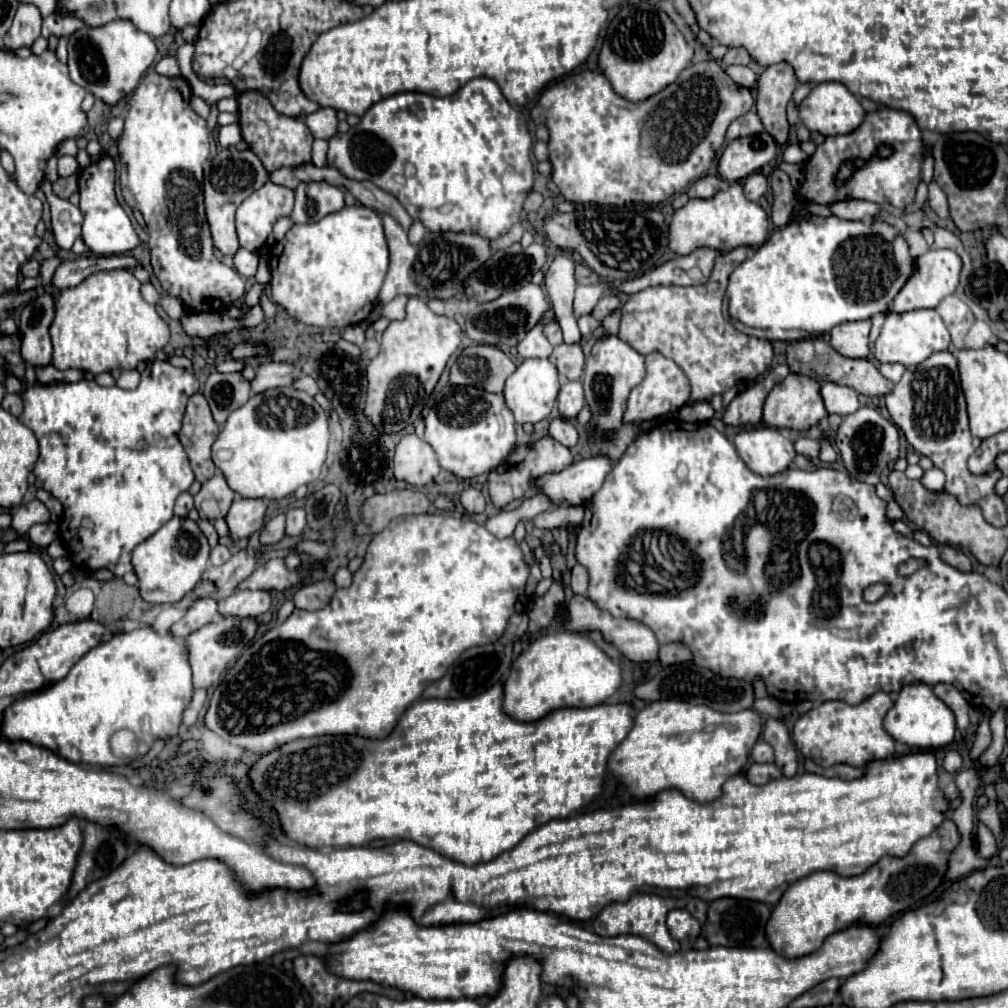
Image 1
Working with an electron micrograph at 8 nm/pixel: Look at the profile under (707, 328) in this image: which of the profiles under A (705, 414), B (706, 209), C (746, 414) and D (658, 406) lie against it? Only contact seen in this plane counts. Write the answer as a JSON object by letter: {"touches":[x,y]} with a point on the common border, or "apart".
{"A":{"touches":[699,401]},"B":{"touches":[737,247]},"C":{"touches":[761,375]},"D":{"touches":[678,365]}}

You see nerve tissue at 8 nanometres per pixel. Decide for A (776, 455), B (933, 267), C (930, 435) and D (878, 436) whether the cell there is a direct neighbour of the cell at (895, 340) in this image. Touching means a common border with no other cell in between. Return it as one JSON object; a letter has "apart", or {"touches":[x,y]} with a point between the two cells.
{"A":"apart","B":{"touches":[910,310]},"C":{"touches":[928,357]},"D":"apart"}

